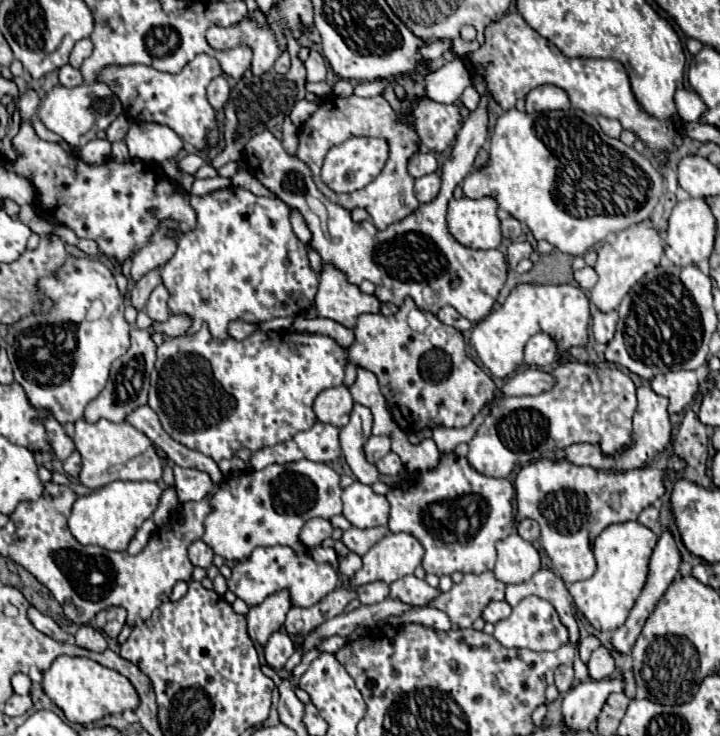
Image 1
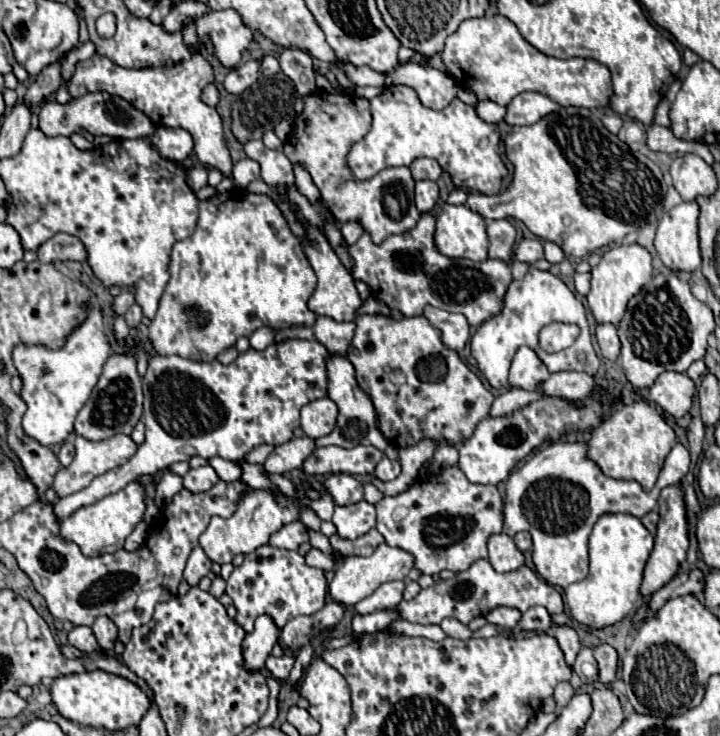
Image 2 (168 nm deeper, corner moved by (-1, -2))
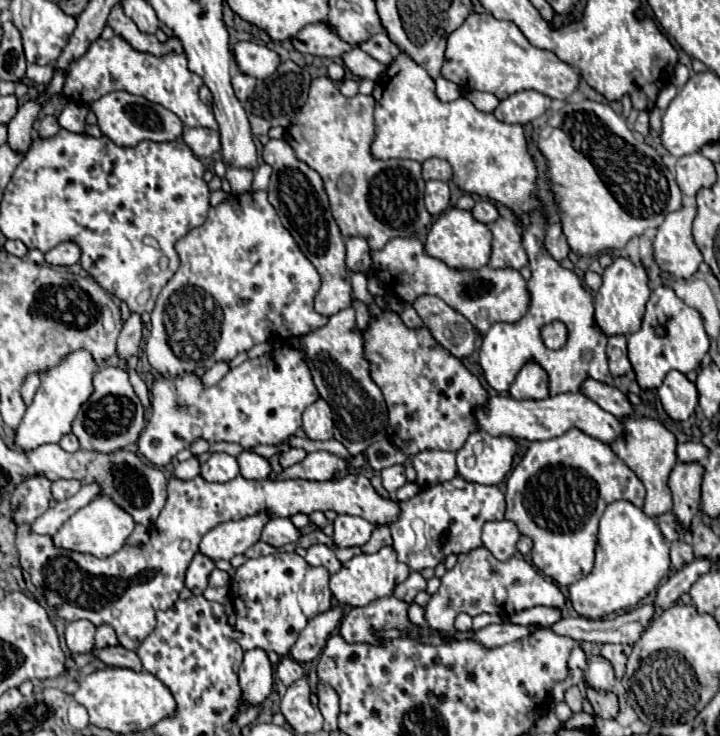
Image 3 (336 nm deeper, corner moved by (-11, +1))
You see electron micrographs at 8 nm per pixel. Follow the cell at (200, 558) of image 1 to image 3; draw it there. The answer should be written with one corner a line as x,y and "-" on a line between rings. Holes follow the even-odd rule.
200,552
194,556
192,564
186,570
186,586
192,590
192,594
202,594
208,588
208,576
214,568
216,564
212,558

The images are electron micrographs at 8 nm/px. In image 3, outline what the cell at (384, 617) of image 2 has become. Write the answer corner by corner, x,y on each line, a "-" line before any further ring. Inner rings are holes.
412,602
412,604
408,606
408,620
410,620
412,624
416,624
416,626
424,626
424,624
426,624
426,620
424,620
424,608

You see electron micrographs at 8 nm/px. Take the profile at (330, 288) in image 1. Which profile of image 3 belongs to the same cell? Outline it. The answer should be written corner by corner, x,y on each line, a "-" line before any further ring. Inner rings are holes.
270,140
264,146
264,162
272,166
272,178
268,186
268,200
278,210
282,224
292,232
300,250
316,266
322,276
322,288
316,294
314,308
318,314
332,316
346,310
352,304
352,282
346,268
346,246
342,242
338,224
330,212
322,178
308,164
300,162
286,140

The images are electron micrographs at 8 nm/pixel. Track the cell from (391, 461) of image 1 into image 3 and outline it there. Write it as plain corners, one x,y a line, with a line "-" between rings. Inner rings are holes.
390,466
384,468
382,472
382,484
384,488
394,496
394,490
398,490
400,486
406,484
406,476
404,476
404,466

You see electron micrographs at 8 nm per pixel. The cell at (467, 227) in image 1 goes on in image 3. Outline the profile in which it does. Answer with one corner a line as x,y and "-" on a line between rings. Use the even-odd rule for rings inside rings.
446,208
438,220
434,222
432,230
426,236
426,252
434,258
440,258
452,268
480,268
486,266
490,260
490,244
492,234
486,224
478,222
470,210
462,208

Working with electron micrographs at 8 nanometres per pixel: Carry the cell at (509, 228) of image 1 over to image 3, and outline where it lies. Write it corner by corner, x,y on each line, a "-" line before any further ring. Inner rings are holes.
500,216
496,222
490,224
490,230
494,234
492,258
490,258
492,268
510,266
520,270
528,266
528,256
522,246
522,230
514,220

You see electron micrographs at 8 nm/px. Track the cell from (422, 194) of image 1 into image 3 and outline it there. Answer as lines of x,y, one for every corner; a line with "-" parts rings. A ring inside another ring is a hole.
430,180
426,182
426,208
432,216
442,214
450,204
450,188
446,182

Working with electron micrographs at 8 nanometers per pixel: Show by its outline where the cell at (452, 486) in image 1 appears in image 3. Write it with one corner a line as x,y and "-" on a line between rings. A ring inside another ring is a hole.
454,476
448,482
440,482
436,486
428,486
420,490
414,498
402,500
400,504
400,516
396,522
390,522
392,538
394,538
394,550
398,554
398,560
408,564
412,570
424,570
424,568
436,568
440,562
446,560
448,554
468,554
468,550
476,550
482,546
480,542
480,530
484,522
490,520
504,520
506,502
504,494
498,486
480,486
476,482
464,482
464,478

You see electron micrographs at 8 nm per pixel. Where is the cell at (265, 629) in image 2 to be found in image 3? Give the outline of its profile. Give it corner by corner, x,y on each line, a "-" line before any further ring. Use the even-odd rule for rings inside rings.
248,650
240,666
240,686
244,700
250,704
262,704
272,692
272,664
266,650

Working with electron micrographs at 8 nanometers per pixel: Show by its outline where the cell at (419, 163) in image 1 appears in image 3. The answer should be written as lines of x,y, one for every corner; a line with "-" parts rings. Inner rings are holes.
428,158
422,164
422,176
424,176
424,180
444,180
444,182
448,182
452,178
452,166
442,158

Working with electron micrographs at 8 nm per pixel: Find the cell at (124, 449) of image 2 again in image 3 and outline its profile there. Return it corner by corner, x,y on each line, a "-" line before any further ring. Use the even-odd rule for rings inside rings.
56,480
56,482
52,482
52,496
56,500
64,500
64,498
76,494
80,488
82,488
82,482
76,482
76,480

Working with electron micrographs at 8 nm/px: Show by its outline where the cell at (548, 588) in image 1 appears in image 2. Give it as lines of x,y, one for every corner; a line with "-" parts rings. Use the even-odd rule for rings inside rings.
556,627
554,637
560,643
560,649
564,651
564,659
568,663
568,667
572,667
578,651
580,651
580,641
578,641
576,631
570,629
570,627

